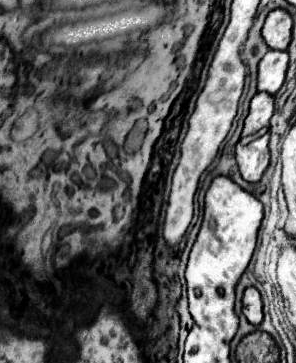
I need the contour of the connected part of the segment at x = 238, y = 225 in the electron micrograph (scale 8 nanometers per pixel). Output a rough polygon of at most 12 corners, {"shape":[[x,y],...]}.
{"shape":[[226,176],[206,192],[186,282],[206,328],[206,274],[244,274],[262,202]]}

